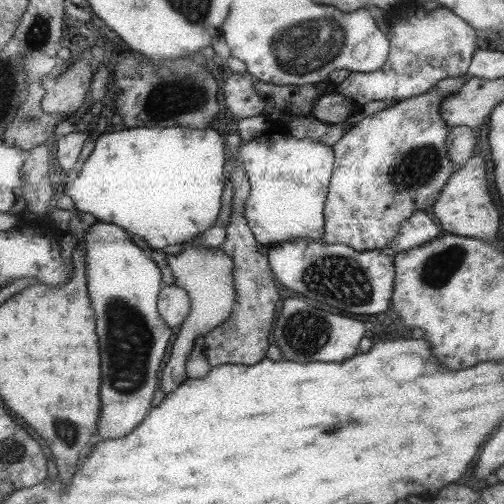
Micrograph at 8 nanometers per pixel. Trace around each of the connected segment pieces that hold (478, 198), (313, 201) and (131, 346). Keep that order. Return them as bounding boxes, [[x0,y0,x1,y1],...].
[[433,155,499,240],[234,128,334,245],[83,222,171,440]]

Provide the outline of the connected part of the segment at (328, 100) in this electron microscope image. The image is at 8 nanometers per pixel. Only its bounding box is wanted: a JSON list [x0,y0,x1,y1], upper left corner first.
[312,92,359,124]

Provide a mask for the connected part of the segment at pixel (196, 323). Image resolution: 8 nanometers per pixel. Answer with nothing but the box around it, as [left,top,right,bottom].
[159,245,235,396]

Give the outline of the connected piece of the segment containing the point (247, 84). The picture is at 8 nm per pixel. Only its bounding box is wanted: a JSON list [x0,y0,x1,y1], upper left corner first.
[223,72,265,119]

